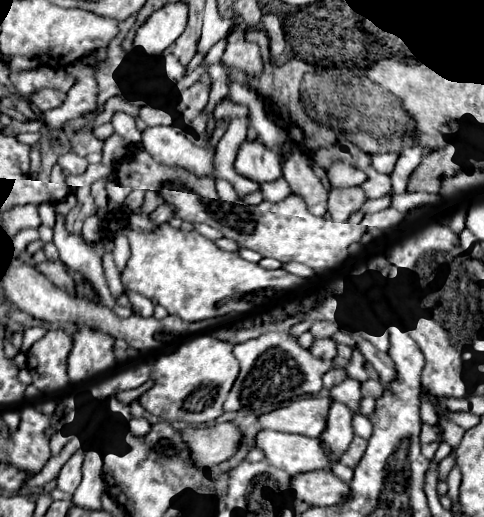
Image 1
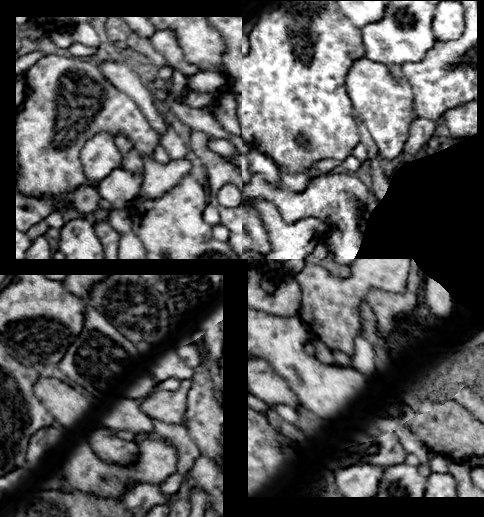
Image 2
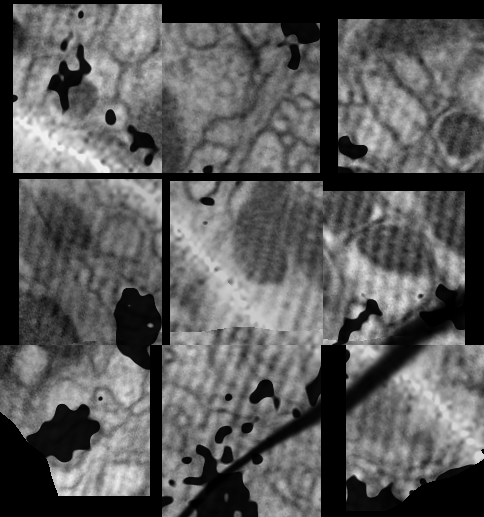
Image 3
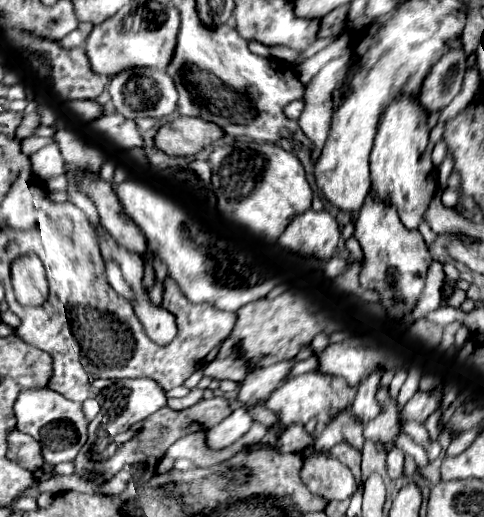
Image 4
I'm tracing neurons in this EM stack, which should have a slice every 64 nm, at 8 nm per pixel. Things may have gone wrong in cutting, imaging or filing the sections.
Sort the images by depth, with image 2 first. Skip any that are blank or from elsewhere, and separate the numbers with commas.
2, 3, 4, 1

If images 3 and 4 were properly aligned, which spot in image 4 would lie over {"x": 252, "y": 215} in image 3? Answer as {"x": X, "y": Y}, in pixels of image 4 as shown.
{"x": 217, "y": 269}

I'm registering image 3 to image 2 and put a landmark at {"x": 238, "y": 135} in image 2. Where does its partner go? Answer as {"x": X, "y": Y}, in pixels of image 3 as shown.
{"x": 250, "y": 377}

